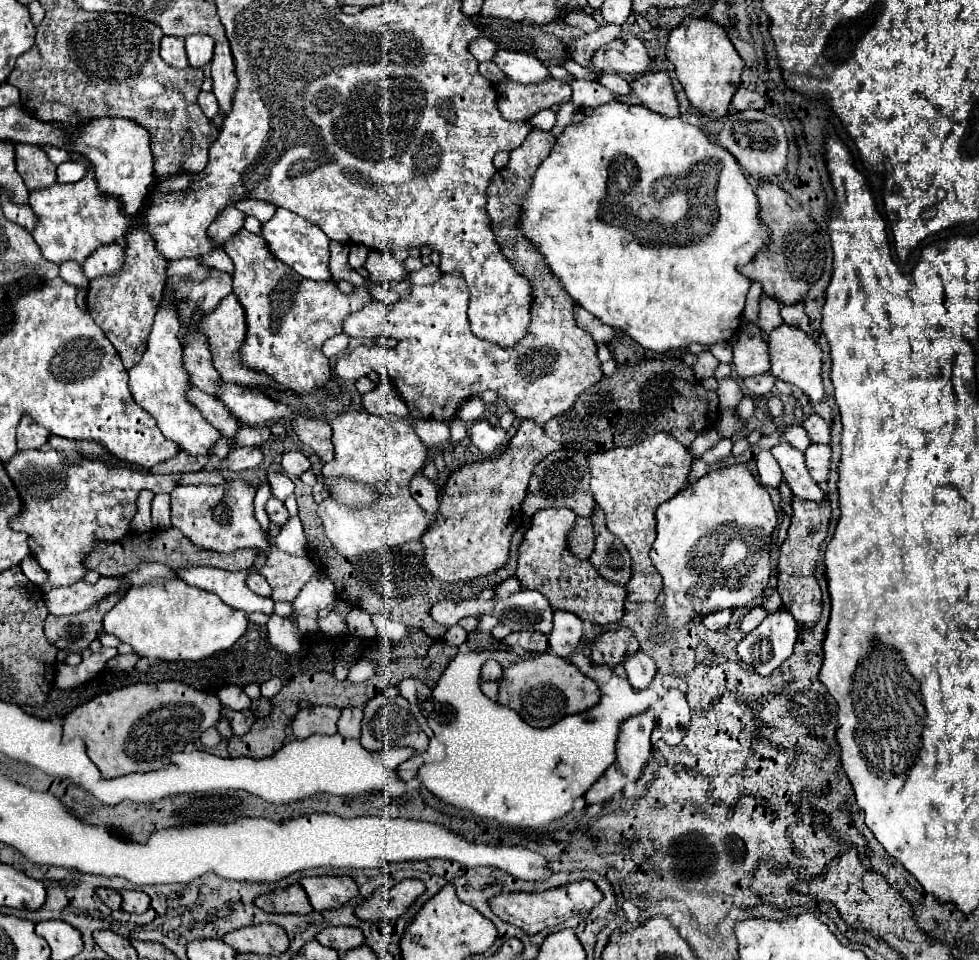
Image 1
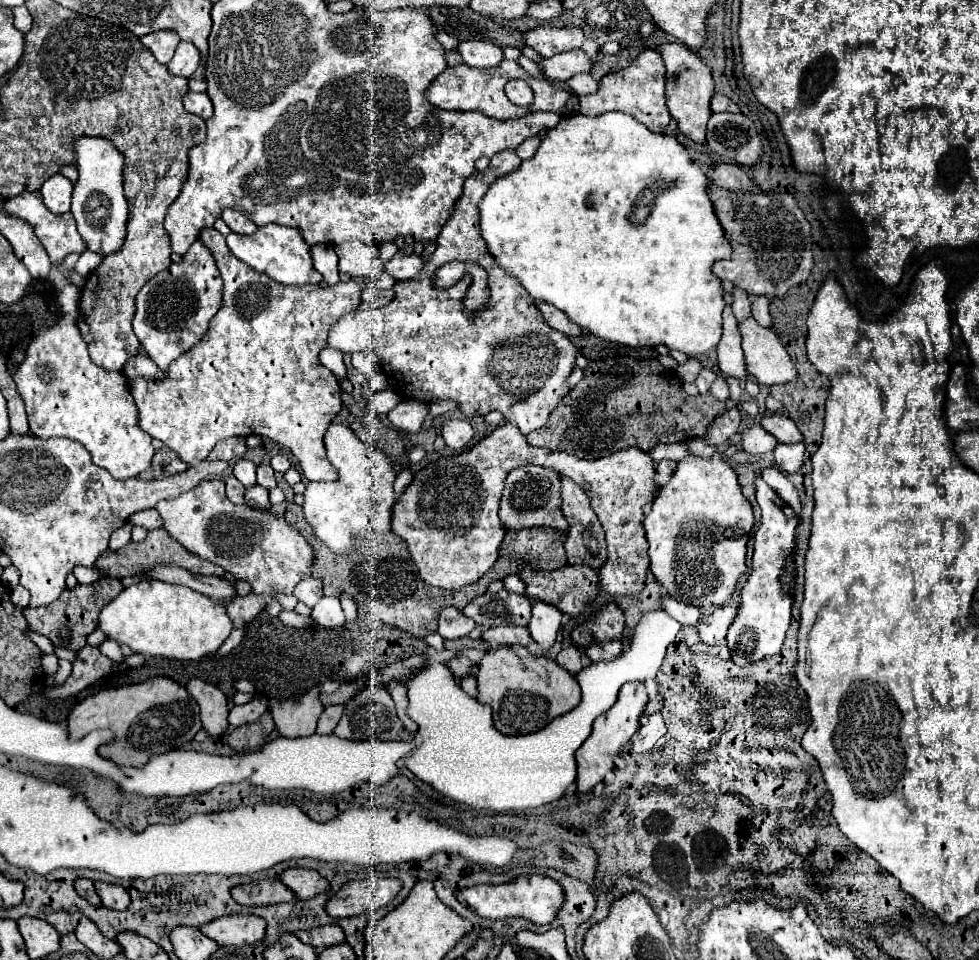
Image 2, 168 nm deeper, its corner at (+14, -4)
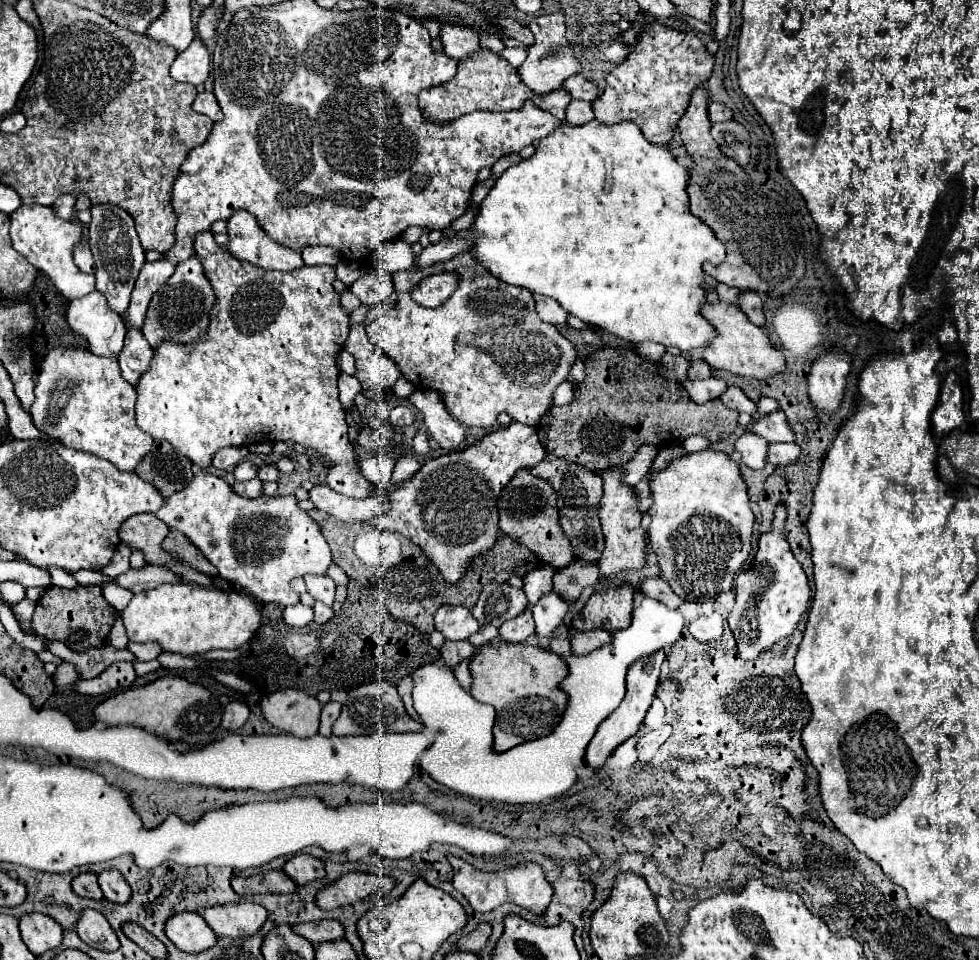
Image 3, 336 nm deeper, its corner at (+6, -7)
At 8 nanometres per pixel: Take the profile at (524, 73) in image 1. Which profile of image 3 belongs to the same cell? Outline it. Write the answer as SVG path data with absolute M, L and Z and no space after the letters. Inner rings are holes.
M443 25L441 29L441 41L445 47L445 53L457 61L471 57L473 53L477 53L479 49L483 49L479 45L479 33L473 29L465 29L465 27L457 27L457 25Z

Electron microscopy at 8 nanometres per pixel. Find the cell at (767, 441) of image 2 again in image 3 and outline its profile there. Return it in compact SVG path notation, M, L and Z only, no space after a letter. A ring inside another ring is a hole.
M745 433L735 443L735 451L741 453L743 463L749 465L751 469L763 469L765 467L767 449L769 449L769 441L761 439L755 433Z

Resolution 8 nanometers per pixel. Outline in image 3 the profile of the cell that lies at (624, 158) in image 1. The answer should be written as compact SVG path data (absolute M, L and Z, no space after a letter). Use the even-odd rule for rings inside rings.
M589 121L585 125L569 125L569 123L561 123L561 127L557 131L553 131L553 135L541 139L539 147L535 149L533 157L527 161L521 161L519 165L509 167L493 185L493 189L489 191L489 195L483 199L479 215L475 217L471 229L461 231L457 235L453 235L451 239L443 237L439 243L425 247L417 257L415 257L415 267L429 267L435 263L443 263L463 251L467 251L469 247L473 247L475 257L501 281L515 285L515 287L523 287L529 289L531 293L539 293L545 297L551 297L555 301L559 301L559 305L569 313L579 317L583 323L599 327L609 331L611 335L631 341L631 343L643 343L643 341L655 341L661 343L665 347L677 347L683 353L695 353L705 349L715 337L717 337L717 329L703 317L701 307L707 303L707 289L705 285L705 271L703 271L703 263L709 261L713 265L721 265L721 259L725 259L725 245L713 235L711 227L705 225L699 217L695 217L689 209L689 195L687 195L687 183L689 183L689 169L681 167L675 159L675 155L669 151L667 145L655 145L649 143L643 135L643 131L639 129L637 123L633 121L621 121L617 125L603 125L599 121Z

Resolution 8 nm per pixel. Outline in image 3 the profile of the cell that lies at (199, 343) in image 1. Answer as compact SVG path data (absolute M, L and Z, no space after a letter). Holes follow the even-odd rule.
M189 257L187 261L177 265L171 279L167 279L153 295L141 331L151 347L159 347L165 341L191 345L207 333L211 323L209 311L213 307L215 307L215 291L205 275L205 269L197 257Z

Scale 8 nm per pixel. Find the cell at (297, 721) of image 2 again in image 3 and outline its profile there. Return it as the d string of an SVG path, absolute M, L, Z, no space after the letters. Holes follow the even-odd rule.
M285 689L275 691L269 695L263 695L261 699L263 717L275 725L277 729L295 735L295 737L309 737L317 735L311 733L319 729L319 717L321 717L321 703L299 689ZM305 727L305 729L301 729ZM293 731L293 733L291 733ZM297 731L309 731L309 733L297 733Z

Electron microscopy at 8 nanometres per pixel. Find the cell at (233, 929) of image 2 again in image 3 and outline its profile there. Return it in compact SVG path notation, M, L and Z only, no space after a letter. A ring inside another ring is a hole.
M227 903L209 909L201 909L199 913L217 937L251 937L255 935L265 919L267 911L257 903Z

